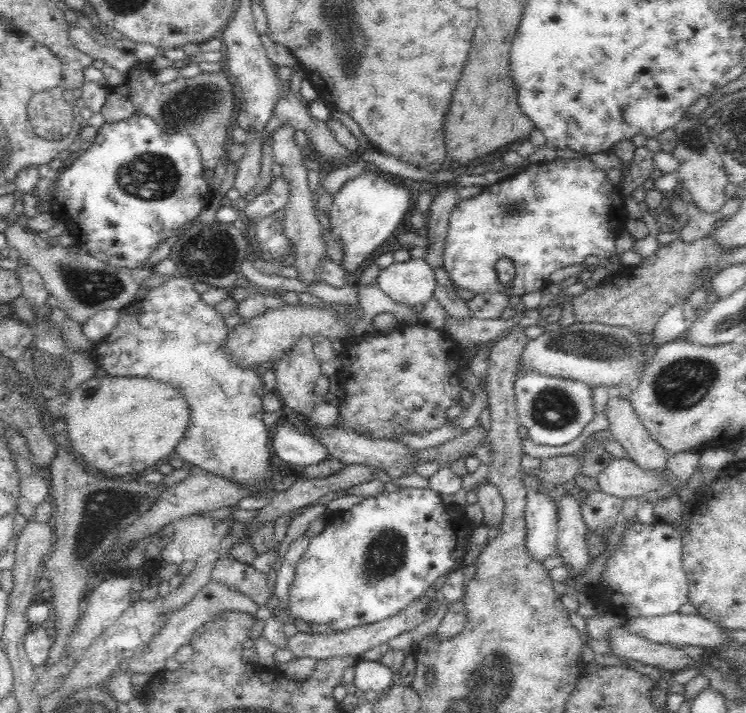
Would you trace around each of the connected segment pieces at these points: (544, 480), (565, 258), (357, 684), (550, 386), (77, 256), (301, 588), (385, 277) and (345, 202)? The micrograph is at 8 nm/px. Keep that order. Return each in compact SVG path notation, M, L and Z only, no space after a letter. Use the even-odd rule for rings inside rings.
M576 453L542 458L540 474L537 476L541 483L536 491L547 494L555 486L564 484L567 480L573 480L576 475L580 474L582 464L582 457Z
M586 154L576 158L560 158L530 163L522 171L492 185L481 188L478 196L457 202L450 214L443 264L449 279L457 288L465 288L474 294L505 292L508 296L523 296L534 290L542 290L551 283L550 274L570 265L583 263L588 256L601 260L617 260L616 240L628 220L624 213L624 200L619 185L612 185L606 172ZM508 258L516 269L513 286L505 289L496 273L496 263Z
M360 660L357 662L355 669L354 687L351 690L374 691L382 694L398 682L397 673L390 671L379 661Z
M518 369L513 385L519 424L527 428L528 437L536 444L546 444L548 446L562 446L563 444L568 444L568 442L572 442L572 440L578 438L584 428L586 428L586 424L595 417L592 402L592 386L588 386L586 383L580 382L579 380L563 379L536 373L536 371Z
M24 221L10 224L4 232L7 245L19 253L19 260L34 268L45 281L46 290L57 300L57 306L68 313L68 318L84 325L95 313L104 308L117 311L135 300L141 282L149 275L143 270L118 269L96 259L88 252L79 249L49 246L41 234L29 231Z
M428 487L383 491L376 496L364 497L349 510L333 511L322 532L309 540L308 548L296 563L289 587L289 618L291 622L304 620L310 626L325 624L334 631L390 618L422 598L440 576L447 576L450 570L462 565L472 532L462 507L444 503L441 495Z
M420 260L394 262L380 270L376 286L383 290L394 302L413 307L425 303L433 297L434 269Z
M377 169L348 180L336 192L328 214L330 231L332 230L332 234L340 240L344 253L341 267L348 278L354 280L356 270L364 270L364 262L368 262L372 258L372 253L400 228L405 215L410 213L410 197L404 186L388 182Z

